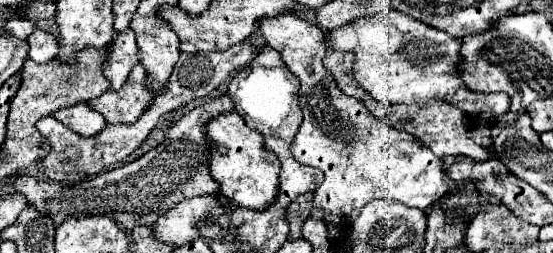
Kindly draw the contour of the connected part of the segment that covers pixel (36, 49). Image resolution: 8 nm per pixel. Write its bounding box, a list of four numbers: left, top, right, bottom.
[27,31,59,63]

